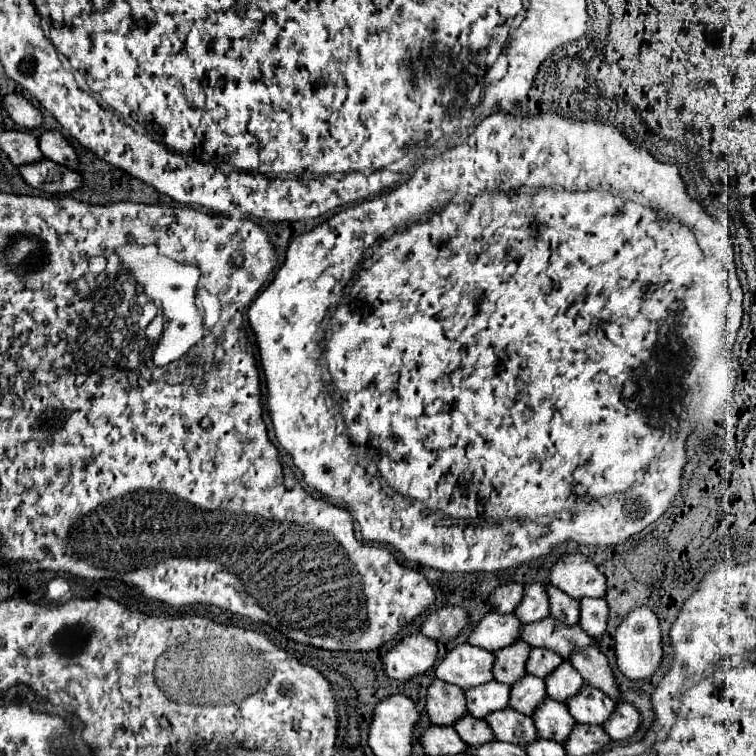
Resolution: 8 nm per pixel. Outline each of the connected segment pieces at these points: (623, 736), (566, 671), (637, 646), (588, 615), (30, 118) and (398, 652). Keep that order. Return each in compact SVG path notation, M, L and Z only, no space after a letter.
M623 702L623 704L617 704L615 714L609 718L609 722L605 722L603 728L613 740L627 740L637 734L641 722L643 722L643 716L639 714L639 710L633 704Z
M563 662L553 674L549 674L549 678L545 678L545 684L547 684L549 698L557 702L567 702L575 694L579 694L585 682L569 662Z
M647 606L631 610L617 628L615 634L615 656L619 670L631 680L649 680L661 666L663 660L663 644L661 644L661 628L653 610Z
M583 598L581 600L581 620L579 626L593 638L601 638L607 630L607 602L603 598Z
M17 94L7 96L5 108L7 108L9 116L13 118L13 122L17 122L23 128L35 130L35 128L43 126L43 114L39 112L39 108L29 104L29 100L25 100L23 96L17 96Z
M411 634L405 636L405 640L389 650L381 660L389 678L411 680L435 668L437 652L437 642L425 638L423 634Z

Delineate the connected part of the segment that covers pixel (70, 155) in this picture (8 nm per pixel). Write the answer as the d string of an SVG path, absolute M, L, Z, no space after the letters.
M43 132L43 136L39 138L39 146L47 160L53 160L61 166L67 166L67 168L79 172L77 154L75 154L73 146L59 132Z

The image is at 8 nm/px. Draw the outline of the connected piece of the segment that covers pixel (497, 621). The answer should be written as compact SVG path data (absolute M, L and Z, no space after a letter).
M493 610L471 632L469 644L485 648L489 652L501 650L521 640L521 626L523 622L515 614L497 614Z

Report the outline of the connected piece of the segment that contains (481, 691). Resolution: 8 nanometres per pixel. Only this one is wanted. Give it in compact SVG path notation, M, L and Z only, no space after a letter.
M487 682L483 686L471 688L465 692L467 696L467 708L469 714L483 720L487 718L491 712L503 710L509 706L509 686L499 684L499 682Z

